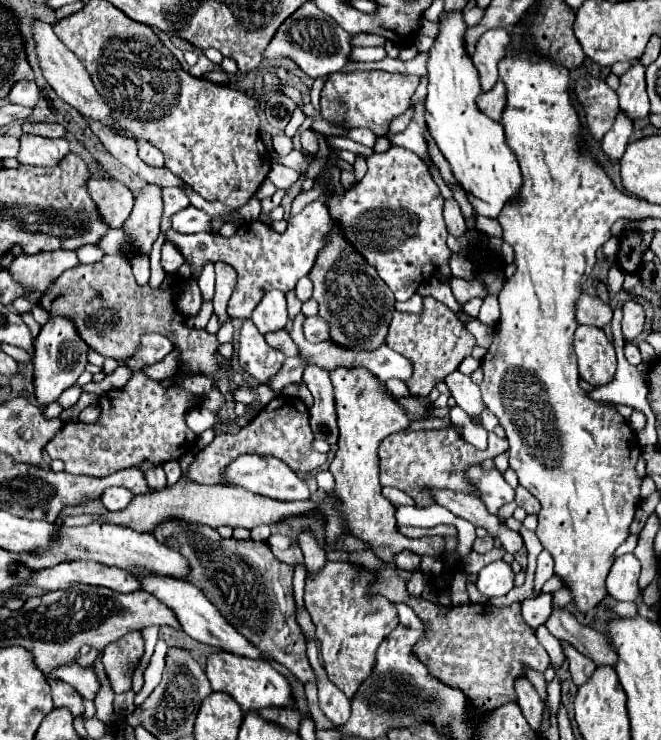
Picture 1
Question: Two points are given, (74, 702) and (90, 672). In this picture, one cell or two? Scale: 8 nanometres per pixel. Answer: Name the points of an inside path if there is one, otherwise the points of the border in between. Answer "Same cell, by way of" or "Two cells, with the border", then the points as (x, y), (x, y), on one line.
Two cells, with the border (48, 681), (52, 679), (64, 681), (64, 683), (68, 683), (68, 685), (71, 685), (83, 698)

